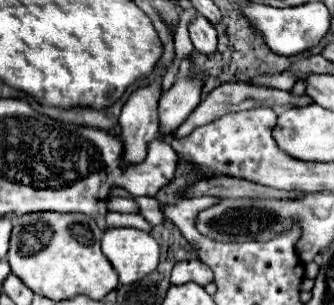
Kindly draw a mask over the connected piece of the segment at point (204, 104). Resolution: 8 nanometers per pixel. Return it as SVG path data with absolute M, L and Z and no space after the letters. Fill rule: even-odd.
M228 82L228 84L220 84L218 88L214 88L200 104L198 108L176 128L172 130L172 138L182 138L182 136L188 136L194 128L202 126L202 124L208 124L212 120L216 120L218 116L224 116L228 112L238 112L238 110L250 110L250 108L256 108L256 106L276 106L276 104L294 104L294 106L308 106L312 104L312 98L302 94L302 96L292 96L290 92L284 92L284 90L274 90L274 88L266 88L266 86L252 86L252 84L240 84L240 82Z

